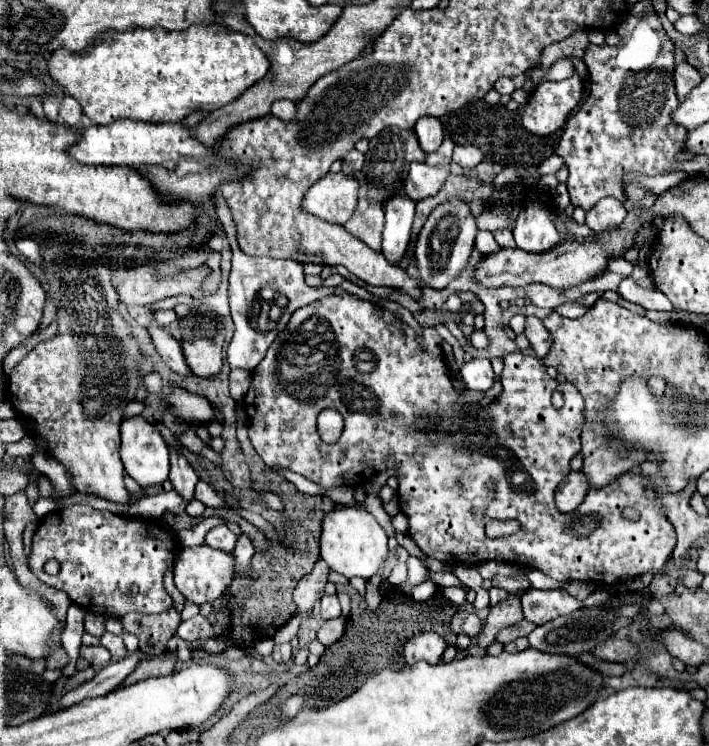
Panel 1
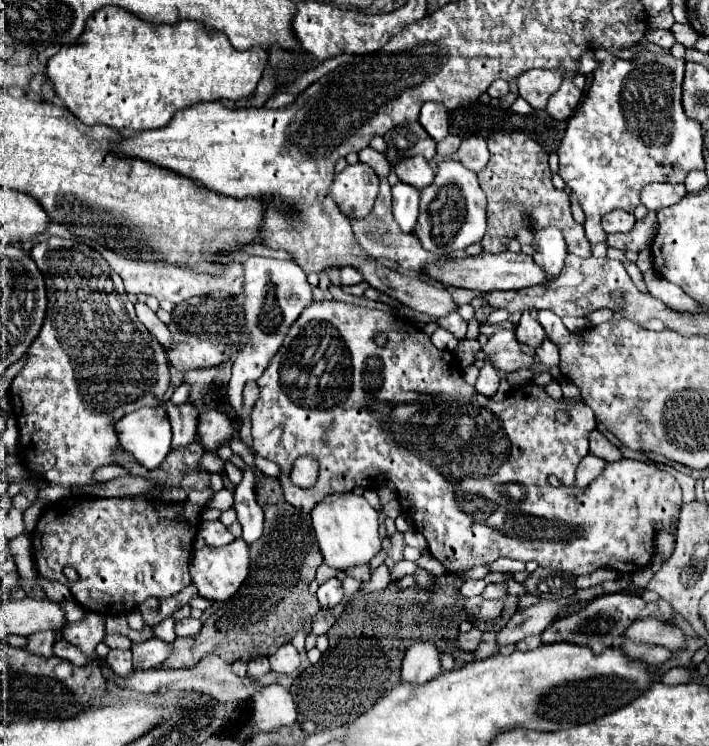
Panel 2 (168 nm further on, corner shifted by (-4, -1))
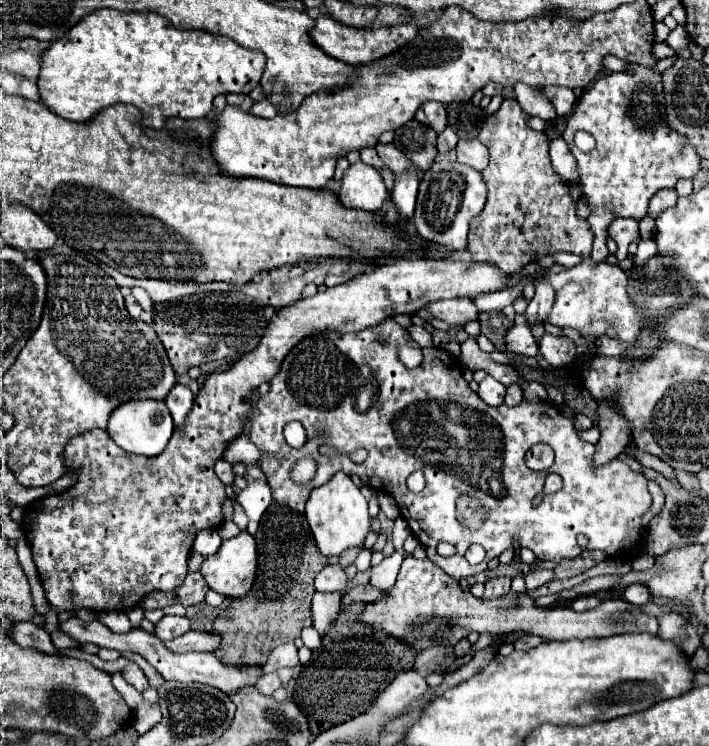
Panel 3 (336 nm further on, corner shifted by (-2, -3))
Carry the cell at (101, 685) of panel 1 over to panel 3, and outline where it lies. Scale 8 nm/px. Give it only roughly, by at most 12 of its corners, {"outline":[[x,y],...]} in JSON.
{"outline":[[187,631],[165,641],[171,651],[217,651],[221,635]]}

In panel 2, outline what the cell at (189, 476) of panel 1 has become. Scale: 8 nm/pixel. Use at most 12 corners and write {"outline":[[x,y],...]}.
{"outline":[[167,401],[173,427],[171,449],[191,445],[197,433],[197,409]]}

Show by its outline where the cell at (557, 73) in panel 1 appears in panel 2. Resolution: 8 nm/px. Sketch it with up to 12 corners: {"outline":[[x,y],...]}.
{"outline":[[593,51],[579,59],[581,75],[589,75],[597,67]]}

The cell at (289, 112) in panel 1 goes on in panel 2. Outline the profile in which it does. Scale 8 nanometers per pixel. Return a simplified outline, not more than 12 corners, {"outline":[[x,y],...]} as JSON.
{"outline":[[275,93],[265,107],[289,107],[295,101],[291,93]]}

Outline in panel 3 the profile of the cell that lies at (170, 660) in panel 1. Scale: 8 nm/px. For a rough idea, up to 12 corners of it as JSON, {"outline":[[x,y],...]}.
{"outline":[[279,503],[255,533],[259,573],[215,619],[237,667],[265,665],[311,625],[327,565],[307,519]]}

